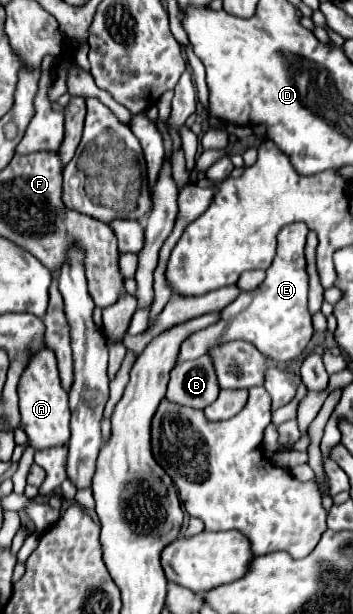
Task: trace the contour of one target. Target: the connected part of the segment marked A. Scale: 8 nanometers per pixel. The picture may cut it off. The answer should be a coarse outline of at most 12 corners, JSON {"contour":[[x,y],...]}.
{"contour":[[55,354],[21,374],[21,424],[35,450],[69,440]]}

